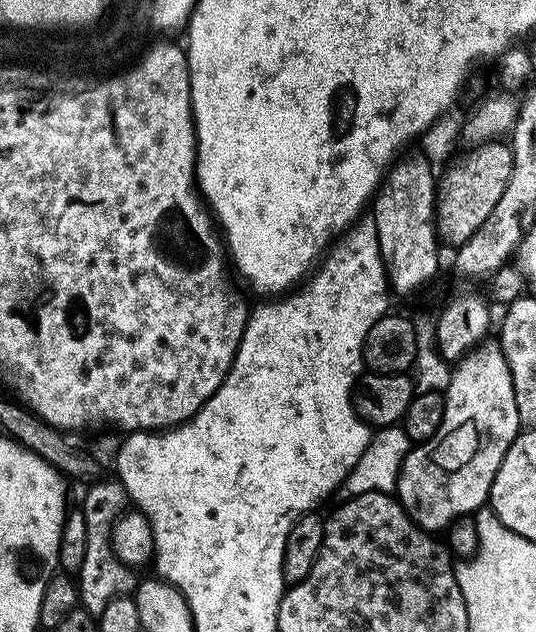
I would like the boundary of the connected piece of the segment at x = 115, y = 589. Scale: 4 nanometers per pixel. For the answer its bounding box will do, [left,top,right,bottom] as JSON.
[77,481,137,616]

